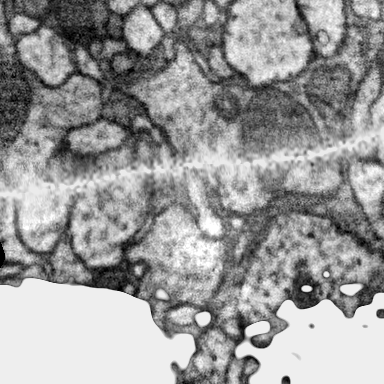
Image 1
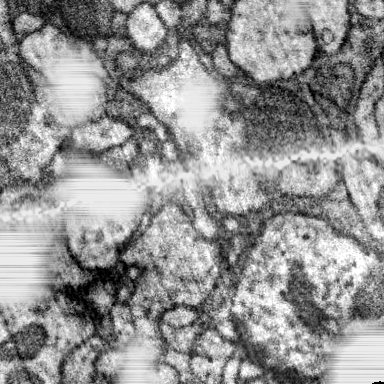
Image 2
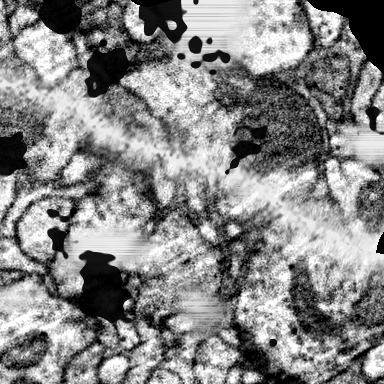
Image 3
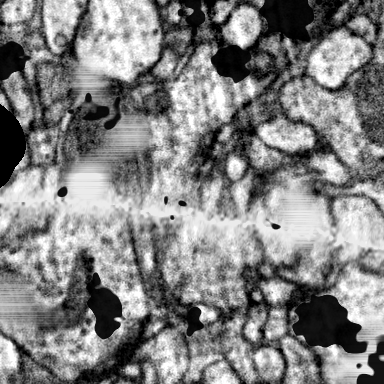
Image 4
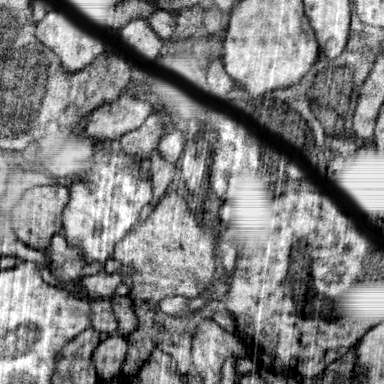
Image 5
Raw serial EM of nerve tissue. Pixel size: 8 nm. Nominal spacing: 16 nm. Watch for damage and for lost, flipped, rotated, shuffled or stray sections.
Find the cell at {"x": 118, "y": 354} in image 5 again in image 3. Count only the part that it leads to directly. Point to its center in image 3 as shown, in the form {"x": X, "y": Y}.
{"x": 113, "y": 372}

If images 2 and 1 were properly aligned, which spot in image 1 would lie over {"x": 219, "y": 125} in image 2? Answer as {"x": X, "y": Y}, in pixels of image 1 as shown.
{"x": 215, "y": 128}

